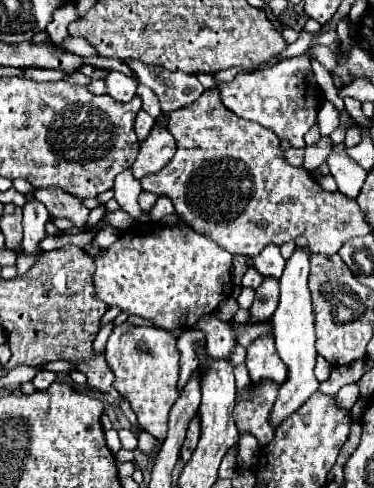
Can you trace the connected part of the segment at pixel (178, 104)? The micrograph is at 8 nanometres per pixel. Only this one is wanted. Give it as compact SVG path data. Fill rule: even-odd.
M126 60L126 64L136 72L138 82L154 90L164 114L190 106L204 92L198 78L186 76L186 72L166 72L166 68L148 66L138 60Z

